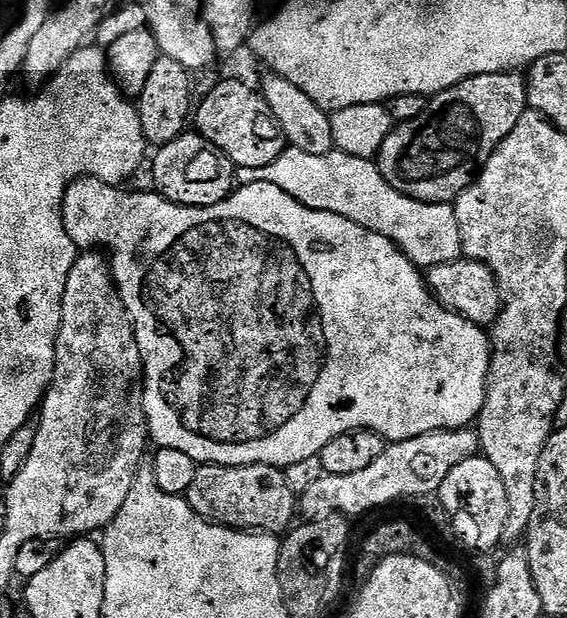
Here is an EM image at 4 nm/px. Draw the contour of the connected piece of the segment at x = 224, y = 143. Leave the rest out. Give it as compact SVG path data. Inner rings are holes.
M235 78L217 83L200 102L198 99L193 110L193 126L236 168L265 168L265 164L273 164L285 149L281 128L262 93Z

